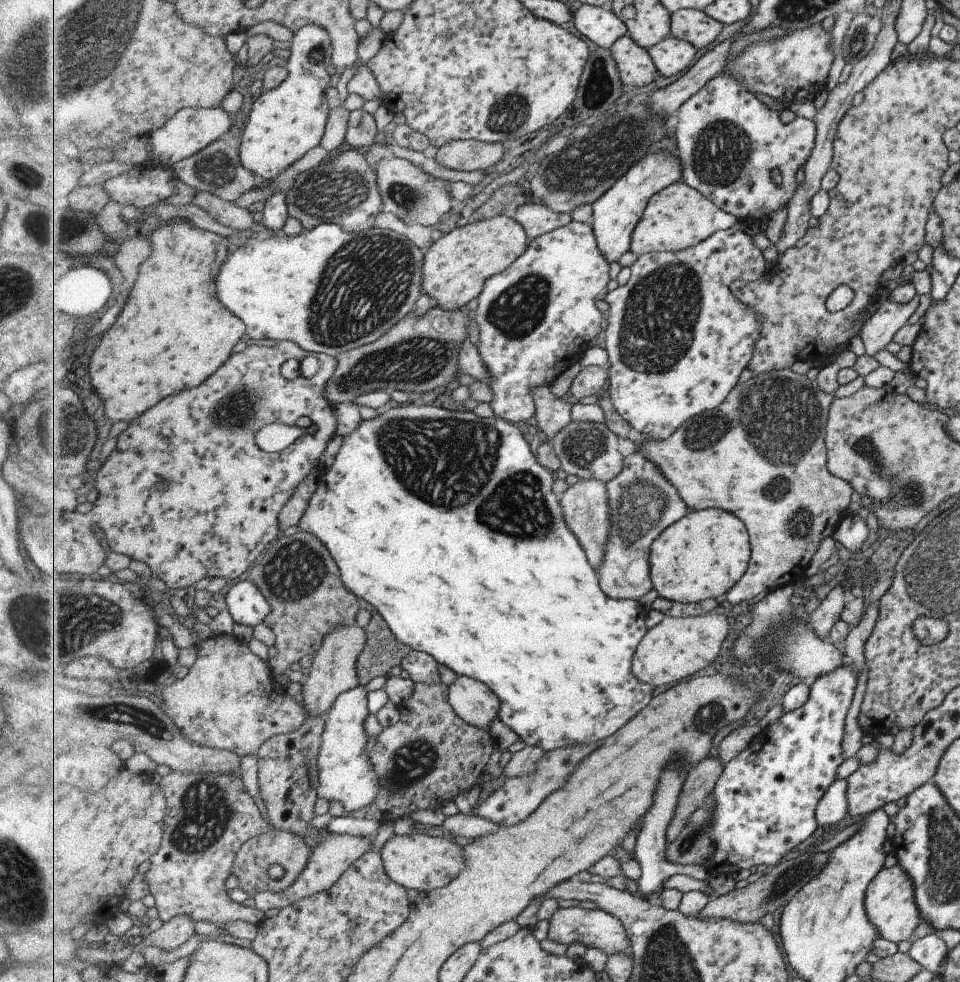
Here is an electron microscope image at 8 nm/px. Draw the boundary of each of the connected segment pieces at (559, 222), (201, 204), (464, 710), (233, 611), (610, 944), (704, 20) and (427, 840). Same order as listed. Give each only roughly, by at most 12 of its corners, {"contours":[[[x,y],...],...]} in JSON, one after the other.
{"contours":[[[542,203],[519,206],[515,220],[533,241],[571,225],[569,214],[557,213]],[[196,191],[190,204],[220,225],[241,232],[256,226],[249,210],[208,191]],[[456,674],[448,686],[460,718],[489,729],[502,703],[487,684]],[[249,579],[226,595],[235,623],[256,627],[271,604]],[[560,908],[548,938],[633,956],[625,926],[598,908]],[[705,11],[673,14],[672,36],[709,48],[725,24]],[[427,834],[392,836],[387,875],[417,890],[447,886],[464,847]]]}

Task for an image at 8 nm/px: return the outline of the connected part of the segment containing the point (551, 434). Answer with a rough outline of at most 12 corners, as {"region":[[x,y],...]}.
{"region":[[548,387],[534,398],[535,418],[553,439],[574,420],[573,405]]}

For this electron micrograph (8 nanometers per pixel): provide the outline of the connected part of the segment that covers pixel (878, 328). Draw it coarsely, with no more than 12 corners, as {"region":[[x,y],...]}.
{"region":[[882,298],[858,336],[873,357],[892,340],[918,306]]}

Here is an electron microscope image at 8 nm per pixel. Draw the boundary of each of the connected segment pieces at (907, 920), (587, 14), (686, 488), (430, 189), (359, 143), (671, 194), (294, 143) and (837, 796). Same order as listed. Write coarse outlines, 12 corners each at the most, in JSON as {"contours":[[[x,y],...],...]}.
{"contours":[[[896,863],[865,893],[881,939],[910,941],[920,922],[914,887]],[[582,4],[576,30],[603,49],[629,34],[610,6]],[[784,369],[635,445],[694,511],[739,514],[731,605],[797,585],[851,486],[833,396]],[[403,158],[380,160],[384,213],[438,226],[455,199]],[[351,112],[347,147],[369,148],[379,133],[373,114]],[[680,181],[651,198],[631,251],[683,251],[737,216]],[[322,27],[294,32],[290,72],[261,92],[238,142],[272,181],[321,145],[336,83]],[[846,780],[823,794],[815,821],[825,828],[847,813]]]}

